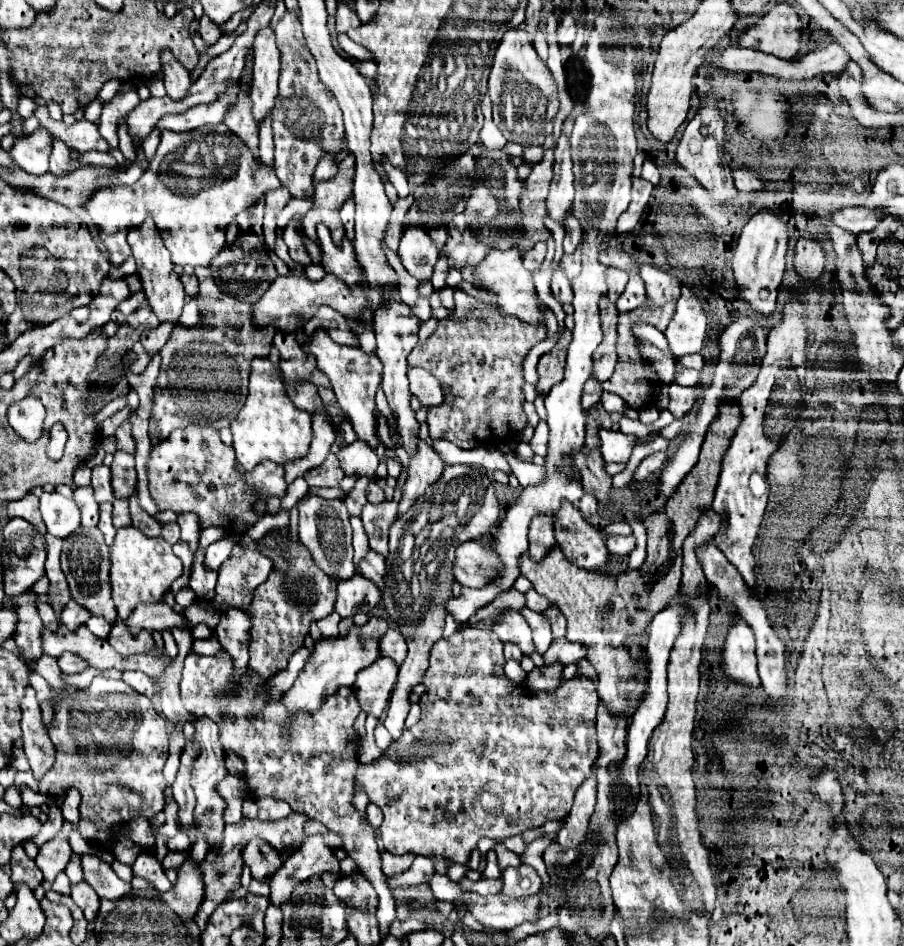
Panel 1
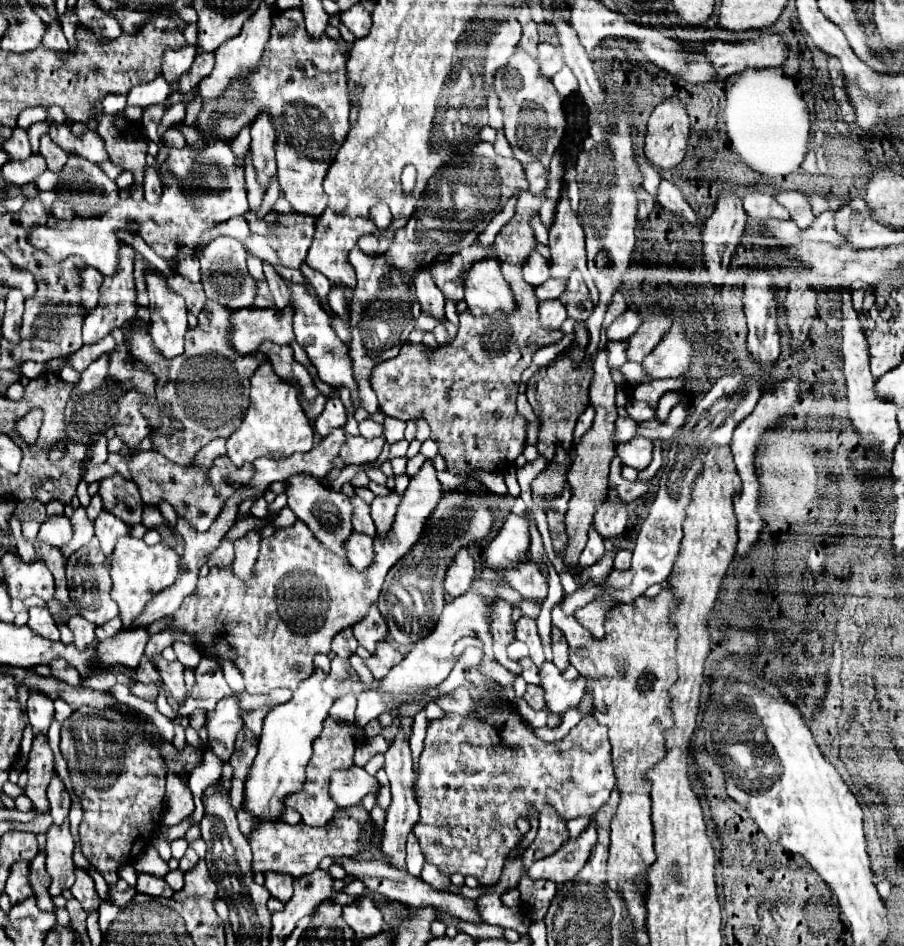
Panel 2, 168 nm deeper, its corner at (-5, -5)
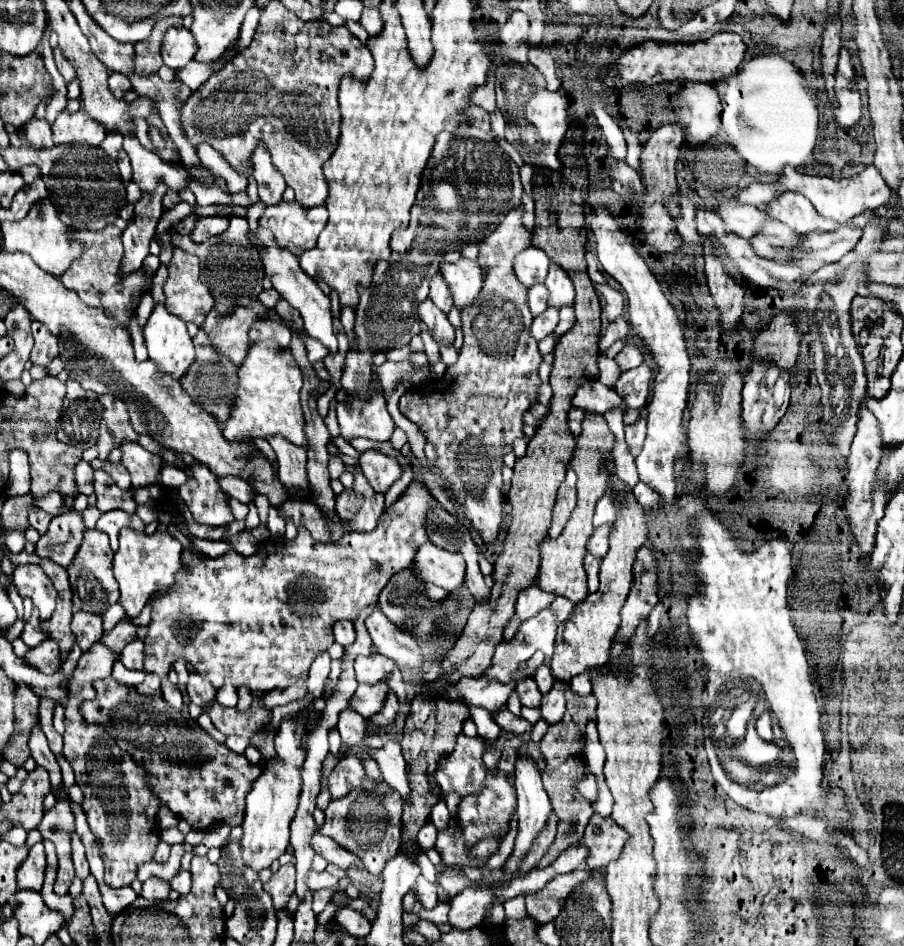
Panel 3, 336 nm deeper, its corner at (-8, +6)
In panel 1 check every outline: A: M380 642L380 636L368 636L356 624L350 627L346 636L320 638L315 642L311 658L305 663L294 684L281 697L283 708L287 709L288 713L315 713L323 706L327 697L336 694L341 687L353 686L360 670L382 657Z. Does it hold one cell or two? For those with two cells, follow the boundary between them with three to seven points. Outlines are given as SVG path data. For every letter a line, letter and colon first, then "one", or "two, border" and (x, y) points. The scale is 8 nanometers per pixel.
A: one

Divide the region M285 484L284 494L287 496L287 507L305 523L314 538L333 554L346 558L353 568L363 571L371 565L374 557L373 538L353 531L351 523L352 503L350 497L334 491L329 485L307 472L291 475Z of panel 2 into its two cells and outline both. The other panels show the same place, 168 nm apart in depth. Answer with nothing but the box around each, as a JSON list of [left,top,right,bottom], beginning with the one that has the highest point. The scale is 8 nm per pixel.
[[284,472,352,558],[345,531,374,571]]

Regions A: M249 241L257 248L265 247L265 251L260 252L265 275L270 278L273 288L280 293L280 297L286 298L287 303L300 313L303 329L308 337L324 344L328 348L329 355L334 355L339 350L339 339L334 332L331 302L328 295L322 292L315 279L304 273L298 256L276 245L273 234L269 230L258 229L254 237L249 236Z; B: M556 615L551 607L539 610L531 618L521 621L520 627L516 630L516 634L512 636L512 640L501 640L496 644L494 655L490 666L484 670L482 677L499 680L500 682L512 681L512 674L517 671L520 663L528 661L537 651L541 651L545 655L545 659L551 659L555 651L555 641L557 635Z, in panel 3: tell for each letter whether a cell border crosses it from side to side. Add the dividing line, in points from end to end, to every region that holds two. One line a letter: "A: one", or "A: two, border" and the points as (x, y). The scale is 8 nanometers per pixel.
A: one
B: one

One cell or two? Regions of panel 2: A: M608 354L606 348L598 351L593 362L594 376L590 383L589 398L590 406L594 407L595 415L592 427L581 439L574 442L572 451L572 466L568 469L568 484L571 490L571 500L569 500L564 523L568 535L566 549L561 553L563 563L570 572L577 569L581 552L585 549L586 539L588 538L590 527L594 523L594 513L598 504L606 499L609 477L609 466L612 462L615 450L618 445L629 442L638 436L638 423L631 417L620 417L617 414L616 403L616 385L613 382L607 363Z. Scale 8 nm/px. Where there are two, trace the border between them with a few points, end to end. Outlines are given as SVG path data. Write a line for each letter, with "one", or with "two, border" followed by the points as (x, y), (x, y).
A: two, border (617, 415), (614, 422), (614, 450)

